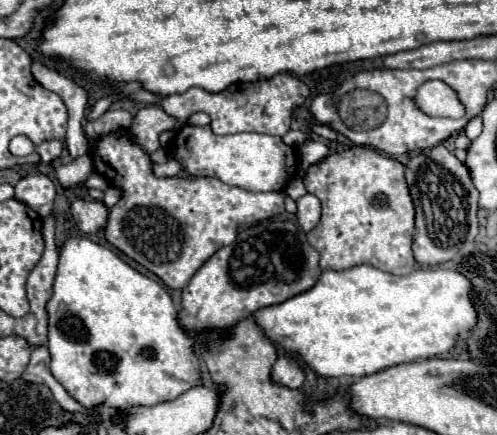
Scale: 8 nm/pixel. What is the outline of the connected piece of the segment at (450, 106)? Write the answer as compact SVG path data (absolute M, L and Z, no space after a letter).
M440 80L424 82L418 88L414 102L428 116L446 116L446 118L464 116L464 106L460 106L460 98L456 98L456 92L446 82Z

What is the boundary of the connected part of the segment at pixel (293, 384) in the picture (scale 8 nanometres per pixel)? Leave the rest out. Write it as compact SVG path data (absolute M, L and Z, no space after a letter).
M282 356L276 360L276 364L272 368L272 382L280 382L280 386L298 390L304 382L304 372L298 368L294 358Z

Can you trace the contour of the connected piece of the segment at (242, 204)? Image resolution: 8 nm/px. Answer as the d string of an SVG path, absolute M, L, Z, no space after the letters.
M126 130L100 138L92 158L98 174L124 192L122 200L110 208L104 230L106 240L160 276L170 288L184 288L218 248L236 238L240 224L252 226L284 212L280 192L254 194L228 186L218 178L156 178L150 156L130 142Z

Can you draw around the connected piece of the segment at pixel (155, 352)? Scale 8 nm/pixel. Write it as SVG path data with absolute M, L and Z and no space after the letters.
M70 238L64 242L62 250L60 250L60 262L58 262L58 272L56 272L56 280L54 280L54 292L52 298L48 302L48 339L47 347L52 356L50 362L50 370L52 376L66 388L66 392L80 402L84 408L94 408L94 406L108 406L114 410L124 410L128 406L154 406L158 402L166 402L166 400L174 400L180 394L184 394L186 390L190 390L192 386L200 386L202 384L202 370L200 370L200 358L196 356L194 350L194 340L190 338L190 334L180 326L178 320L178 310L172 304L170 294L154 280L150 280L148 276L136 272L134 268L130 268L124 260L120 260L110 248L104 248L88 238Z

